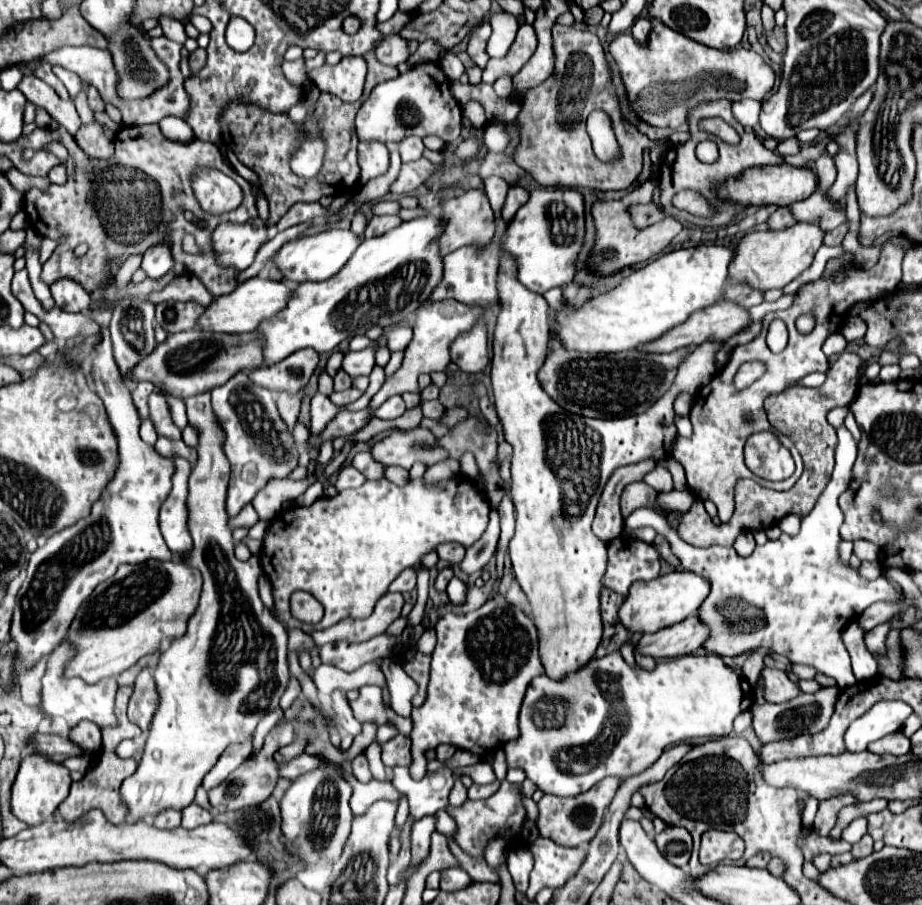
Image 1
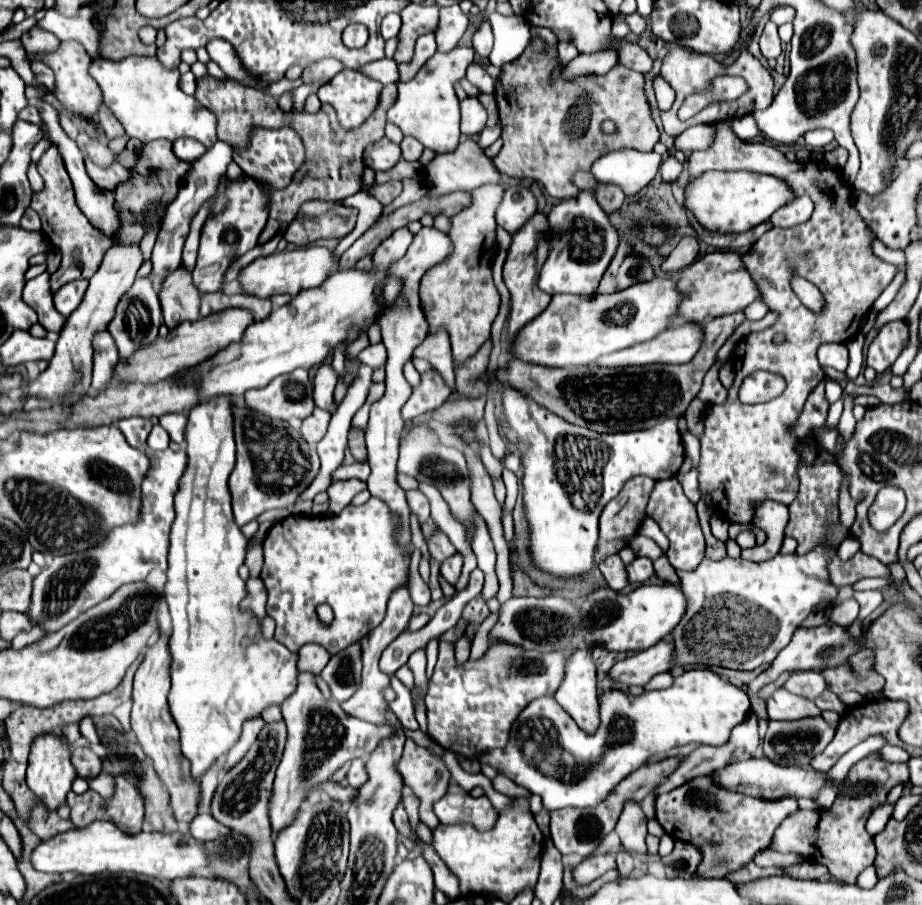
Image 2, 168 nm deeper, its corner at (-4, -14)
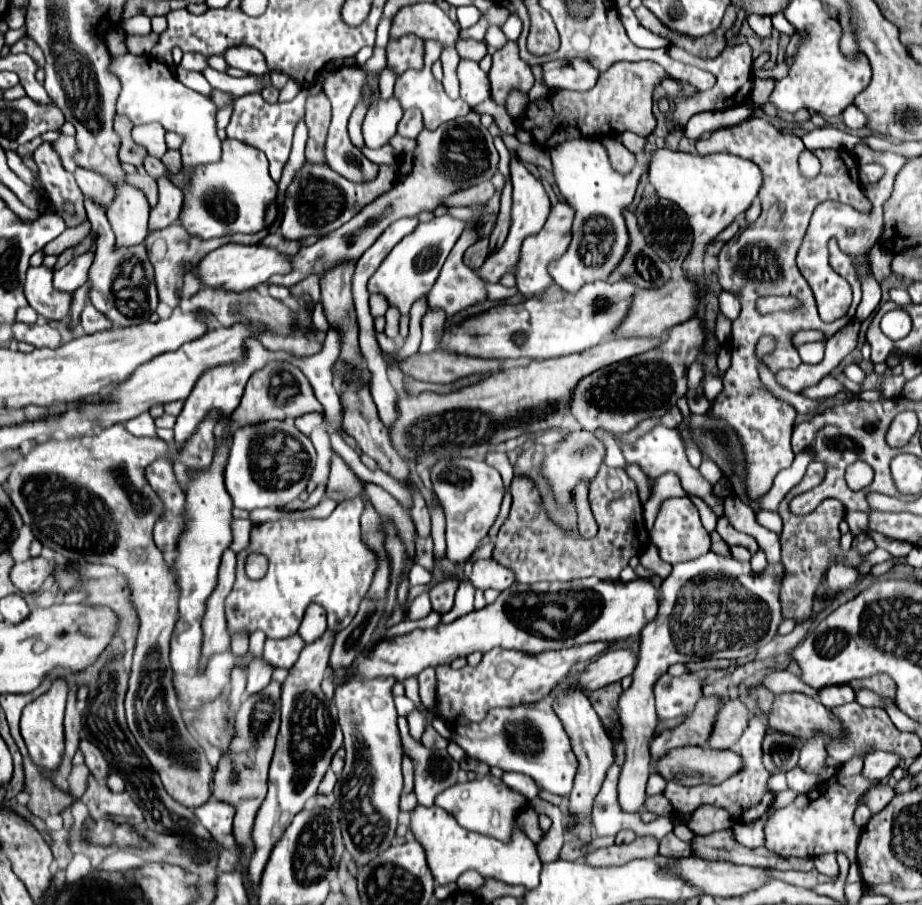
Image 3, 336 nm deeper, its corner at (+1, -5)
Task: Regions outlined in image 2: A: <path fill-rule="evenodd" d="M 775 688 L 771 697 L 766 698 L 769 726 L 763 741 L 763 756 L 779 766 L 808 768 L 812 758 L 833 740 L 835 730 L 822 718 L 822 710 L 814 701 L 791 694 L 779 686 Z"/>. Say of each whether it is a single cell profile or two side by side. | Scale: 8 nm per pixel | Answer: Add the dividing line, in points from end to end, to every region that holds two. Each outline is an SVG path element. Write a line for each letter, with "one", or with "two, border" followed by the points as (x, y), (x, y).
A: two, border (820, 715), (801, 719), (769, 721)

